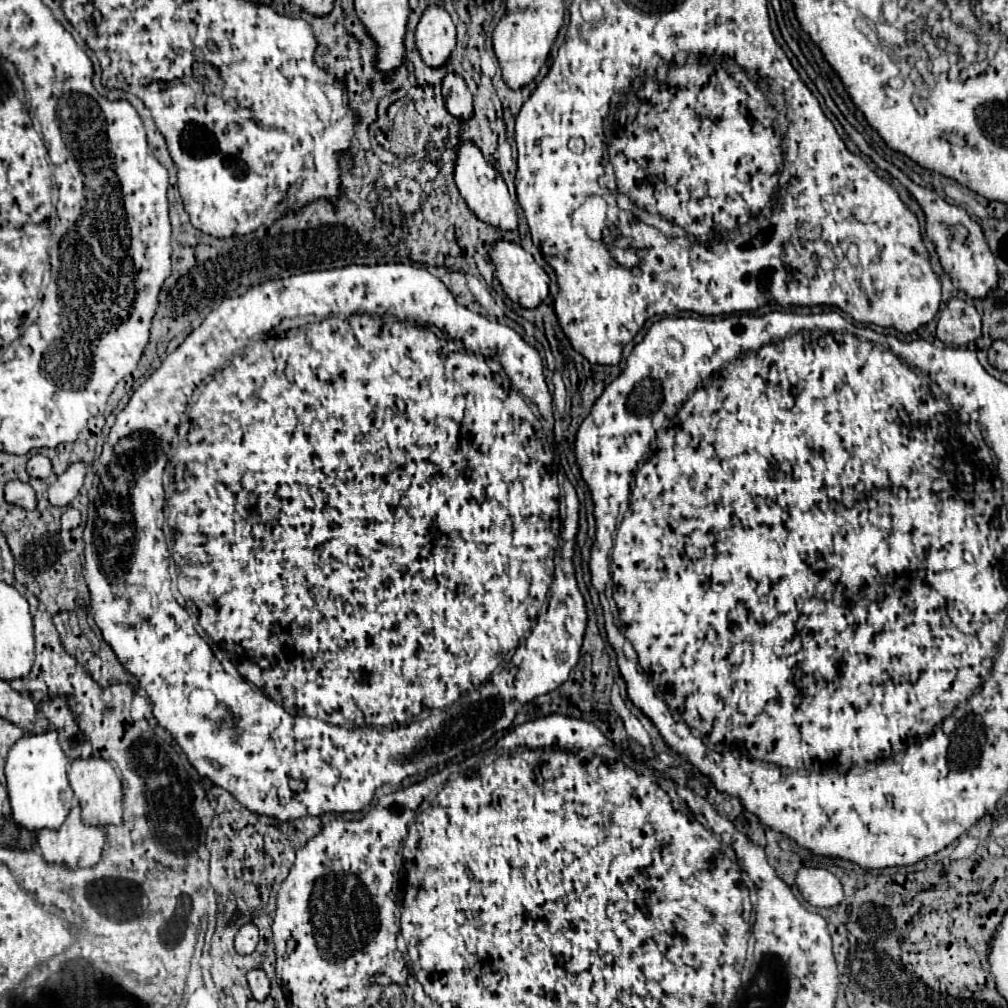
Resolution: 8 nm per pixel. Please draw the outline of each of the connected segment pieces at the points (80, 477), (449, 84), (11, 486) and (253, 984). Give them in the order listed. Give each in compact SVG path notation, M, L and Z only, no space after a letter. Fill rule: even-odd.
M76 462L64 474L60 474L58 480L54 484L50 484L50 488L48 488L50 502L56 506L68 506L84 484L86 468L88 466L84 462Z
M448 72L442 82L442 96L446 100L448 112L454 116L468 120L472 116L472 94L462 76L456 72Z
M12 480L12 482L6 484L4 494L6 494L6 500L10 504L16 504L24 510L34 510L36 508L36 492L28 482Z
M252 968L248 972L248 984L250 984L250 990L258 1002L266 1000L268 992L270 992L270 980L262 968Z

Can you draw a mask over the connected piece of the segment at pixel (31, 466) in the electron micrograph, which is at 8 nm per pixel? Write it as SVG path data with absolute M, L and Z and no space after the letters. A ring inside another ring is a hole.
M34 454L28 464L26 464L26 470L32 478L48 478L50 472L52 472L52 464L50 464L50 458L42 456L42 454Z

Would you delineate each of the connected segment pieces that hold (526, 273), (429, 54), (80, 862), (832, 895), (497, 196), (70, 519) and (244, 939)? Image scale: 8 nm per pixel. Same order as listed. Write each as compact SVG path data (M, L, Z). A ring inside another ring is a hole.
M496 240L490 260L496 268L496 278L512 302L536 308L548 296L548 274L520 244Z
M432 4L424 10L416 28L416 46L428 66L442 66L456 46L456 26L450 14Z
M74 804L58 830L40 830L38 846L44 860L68 864L72 868L94 866L100 860L106 834L102 826L86 826L80 818L80 806Z
M802 866L796 876L796 884L800 894L810 906L836 906L844 900L842 884L838 876L834 876L826 868L808 868Z
M458 142L456 144L456 168L454 168L456 186L460 196L466 200L468 208L486 224L492 224L502 230L516 230L518 216L516 216L516 202L510 198L508 188L498 174L498 170L484 158L482 150L474 142Z
M70 506L70 508L64 512L64 516L62 516L62 528L72 530L72 528L76 528L78 524L80 524L80 512Z
M246 922L236 934L236 952L252 954L258 946L258 928L254 922Z

